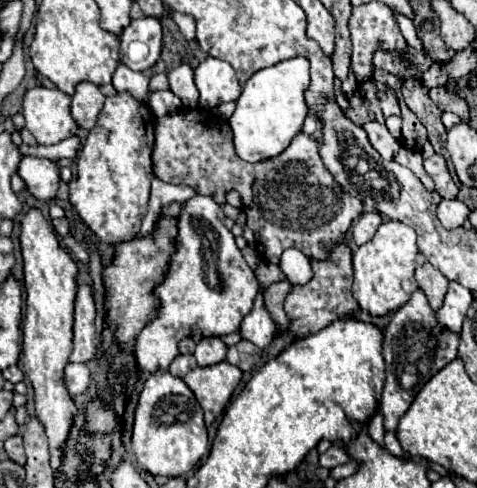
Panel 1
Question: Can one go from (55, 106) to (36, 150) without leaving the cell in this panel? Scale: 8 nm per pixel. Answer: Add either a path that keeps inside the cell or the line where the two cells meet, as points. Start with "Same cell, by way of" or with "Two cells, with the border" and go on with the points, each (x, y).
Two cells, with the border (38, 144), (45, 146), (55, 145), (56, 143), (60, 143), (60, 141), (64, 141), (64, 139), (68, 139), (68, 137), (80, 135)

